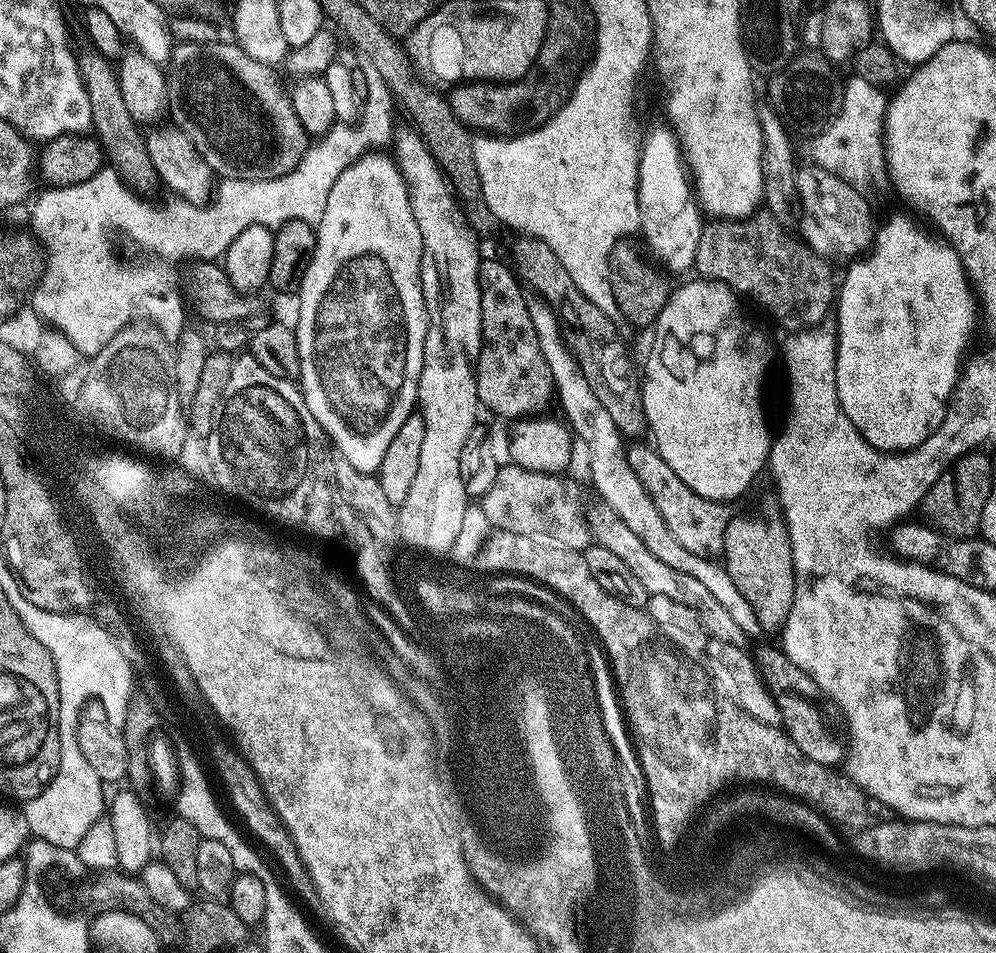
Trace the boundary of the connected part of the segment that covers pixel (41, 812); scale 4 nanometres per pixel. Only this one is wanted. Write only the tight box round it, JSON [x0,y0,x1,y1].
[22,736,106,850]

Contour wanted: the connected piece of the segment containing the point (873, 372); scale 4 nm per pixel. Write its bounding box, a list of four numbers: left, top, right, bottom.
[834,216,978,454]

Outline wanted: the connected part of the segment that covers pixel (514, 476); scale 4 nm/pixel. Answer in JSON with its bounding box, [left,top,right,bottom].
[478,466,590,553]

